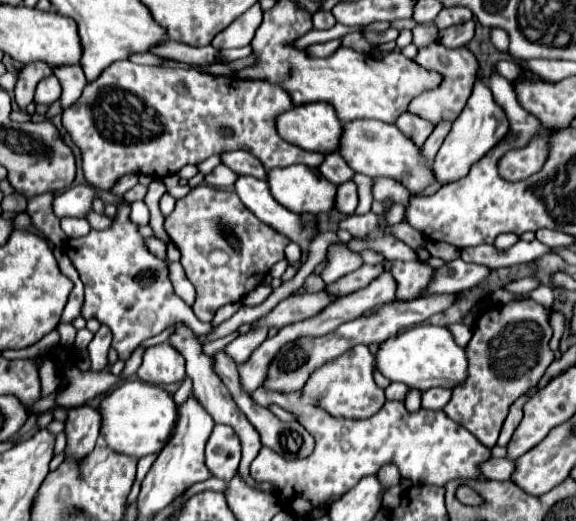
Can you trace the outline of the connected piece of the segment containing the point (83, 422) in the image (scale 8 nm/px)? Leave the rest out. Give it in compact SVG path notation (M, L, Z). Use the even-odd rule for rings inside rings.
M93 406L71 408L65 424L67 456L87 456L95 446L101 428L101 414Z

